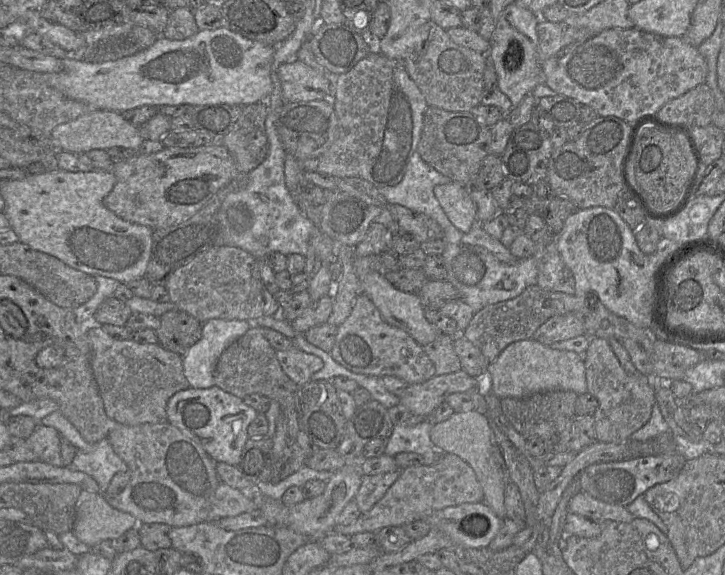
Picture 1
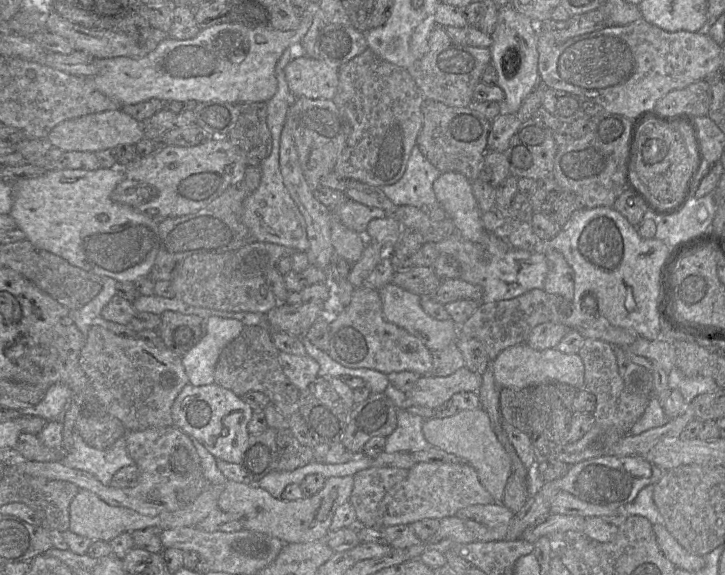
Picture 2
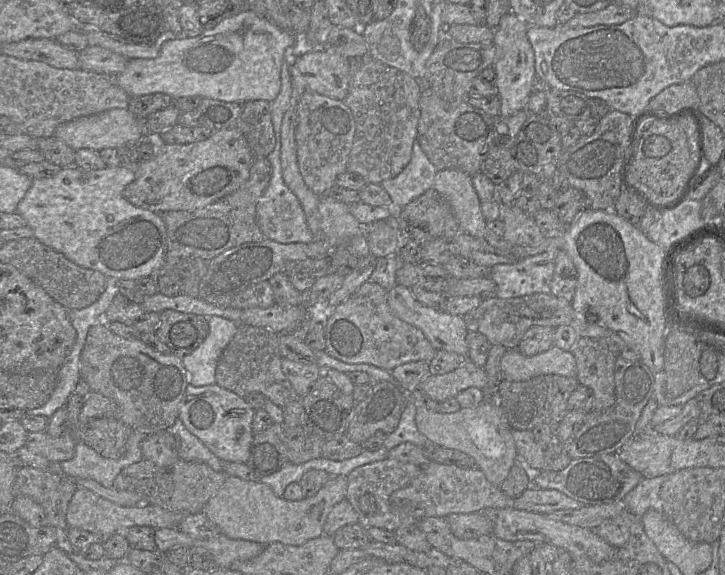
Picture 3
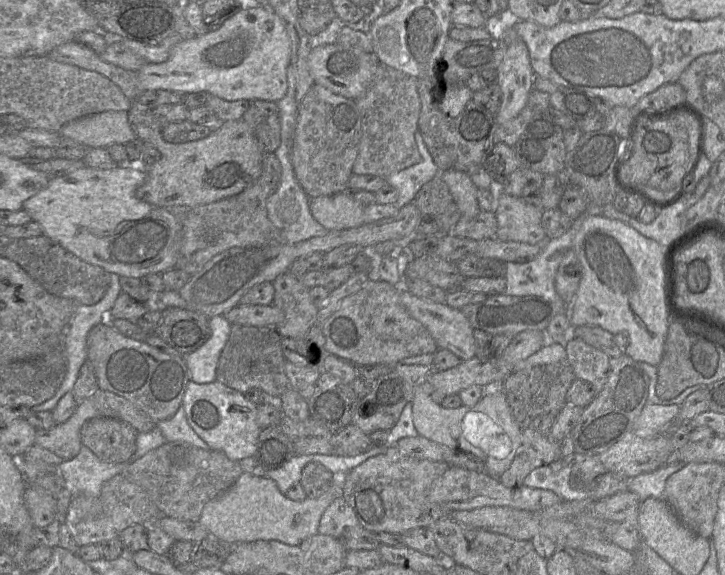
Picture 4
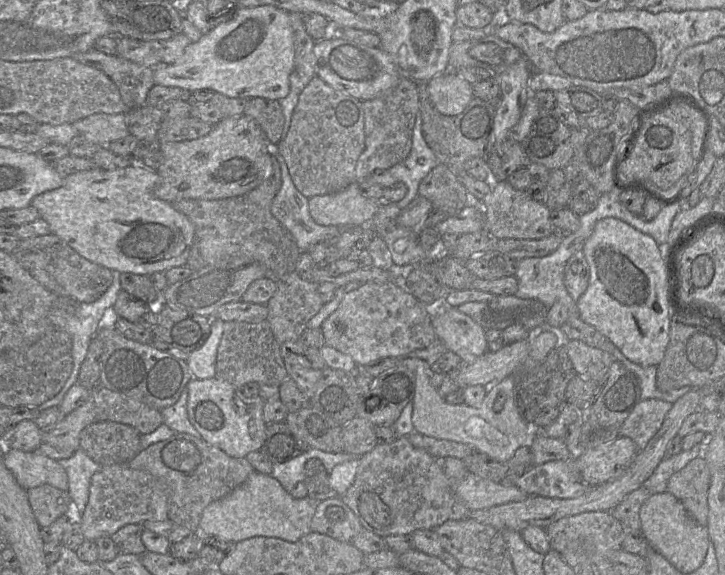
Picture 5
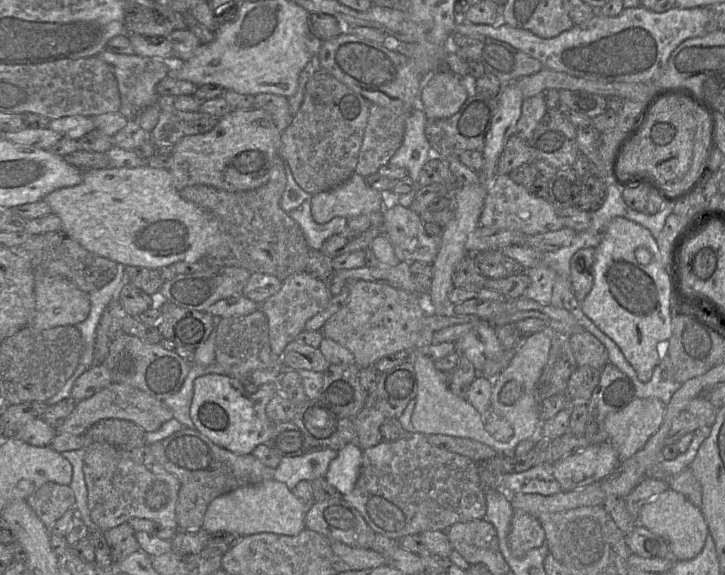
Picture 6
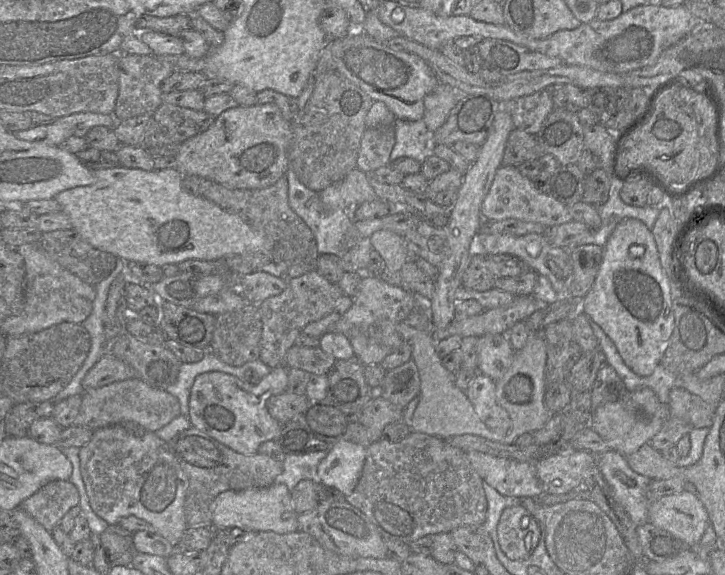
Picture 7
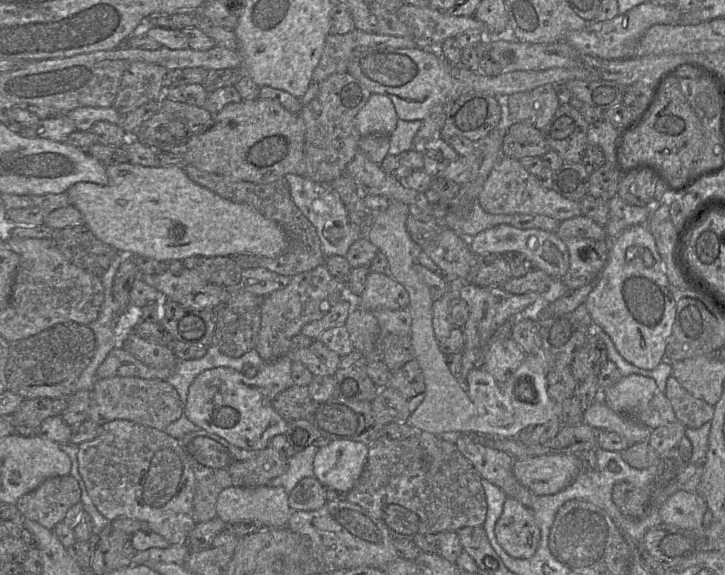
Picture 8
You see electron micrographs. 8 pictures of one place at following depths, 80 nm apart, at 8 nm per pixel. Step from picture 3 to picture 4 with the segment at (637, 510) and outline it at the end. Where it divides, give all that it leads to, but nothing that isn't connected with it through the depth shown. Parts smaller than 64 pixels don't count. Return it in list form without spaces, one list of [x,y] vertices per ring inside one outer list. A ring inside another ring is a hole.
[[[671,461],[653,472],[630,478],[627,491],[637,494],[641,502],[647,498],[664,500],[667,479],[685,465],[679,461]]]

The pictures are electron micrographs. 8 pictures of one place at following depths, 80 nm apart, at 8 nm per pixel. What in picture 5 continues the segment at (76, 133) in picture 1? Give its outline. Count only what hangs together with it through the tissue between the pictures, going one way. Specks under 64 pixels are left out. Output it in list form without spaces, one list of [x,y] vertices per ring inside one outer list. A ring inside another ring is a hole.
[[[96,113],[72,124],[79,135],[102,147],[130,134],[127,126],[127,113]]]

